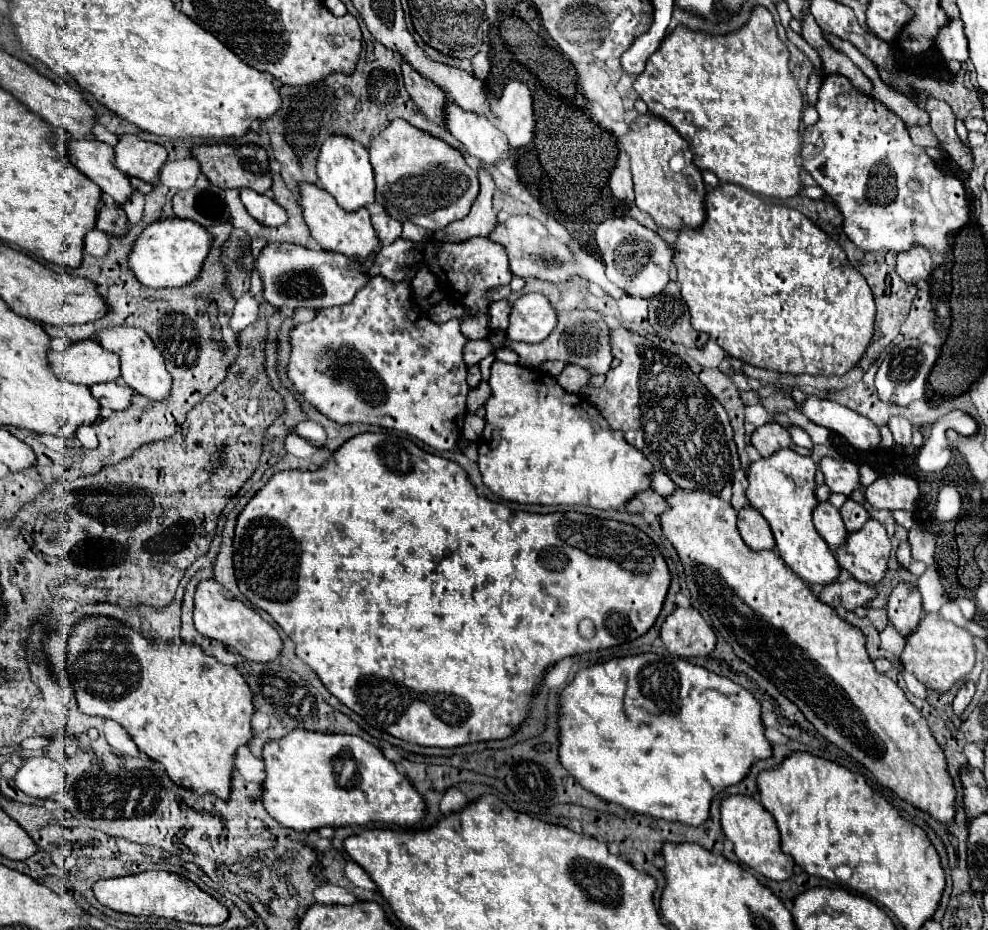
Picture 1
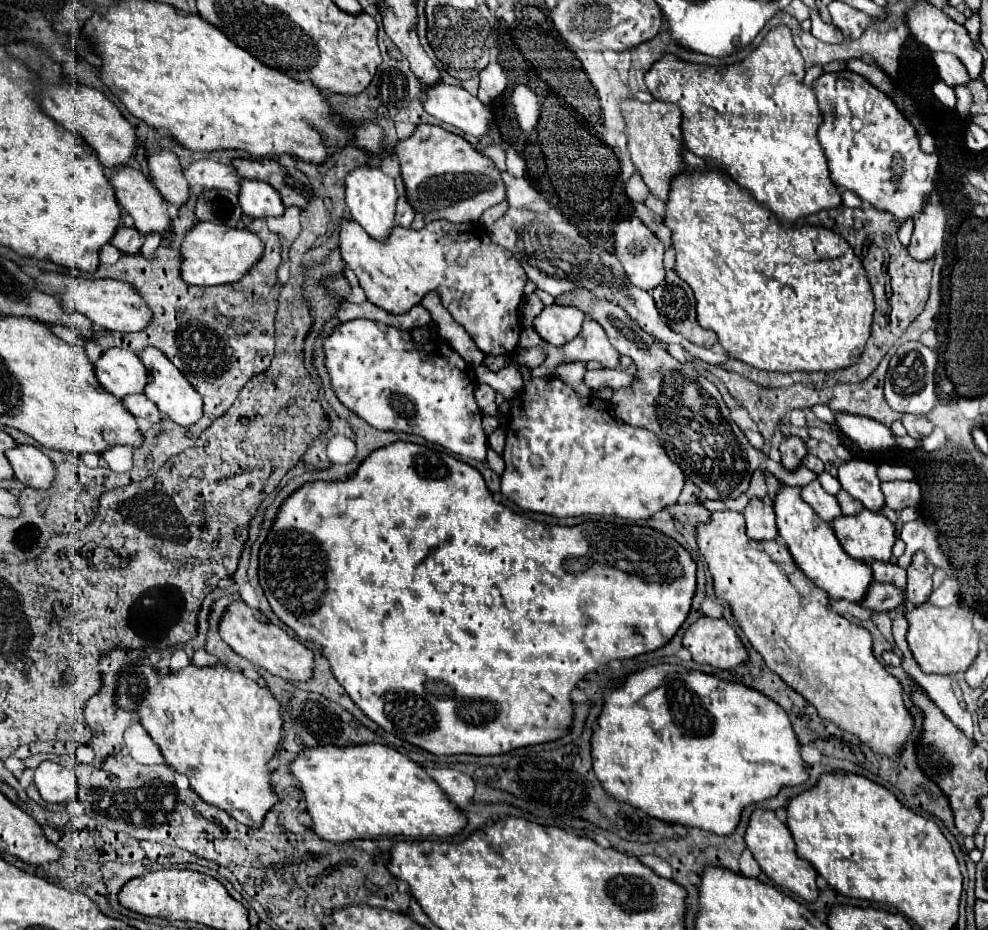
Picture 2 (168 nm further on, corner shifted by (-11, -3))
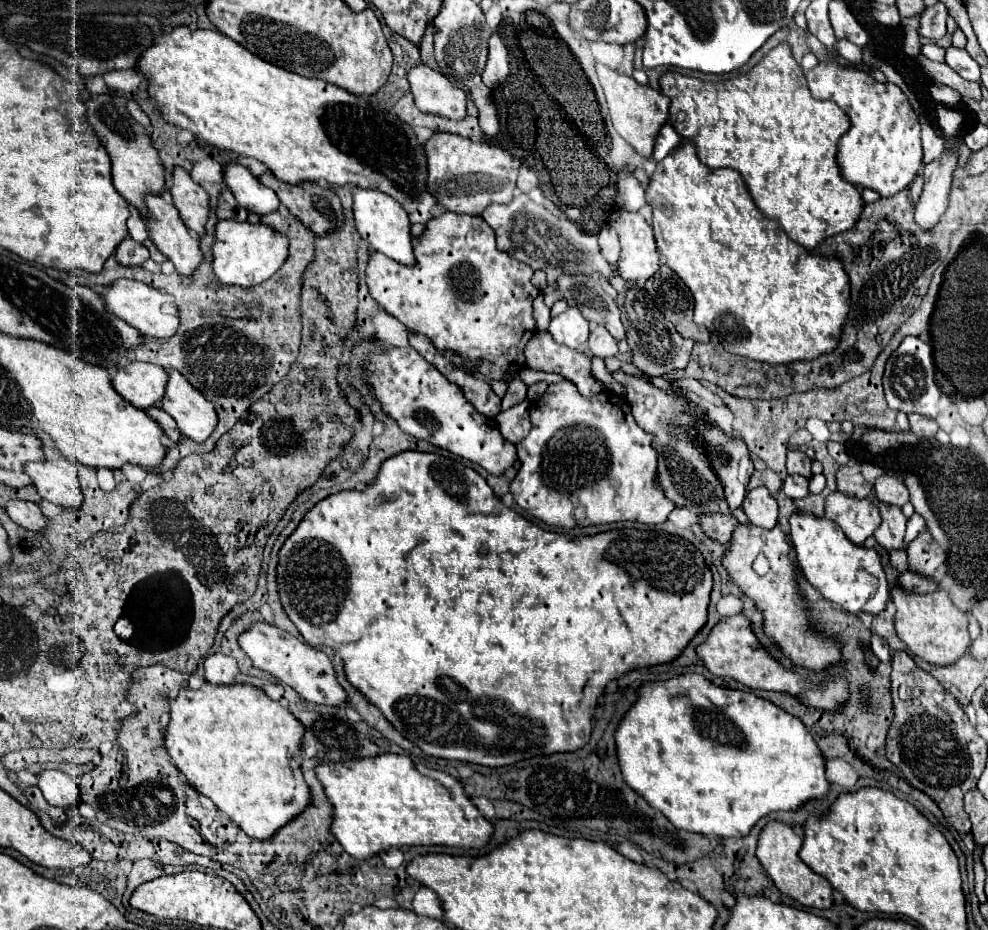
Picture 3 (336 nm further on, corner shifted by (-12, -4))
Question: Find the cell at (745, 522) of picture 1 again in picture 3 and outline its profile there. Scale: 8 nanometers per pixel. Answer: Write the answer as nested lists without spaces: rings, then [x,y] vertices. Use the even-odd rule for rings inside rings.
[[[756,487],[748,491],[742,509],[756,527],[772,529],[778,523],[778,505],[766,487]]]

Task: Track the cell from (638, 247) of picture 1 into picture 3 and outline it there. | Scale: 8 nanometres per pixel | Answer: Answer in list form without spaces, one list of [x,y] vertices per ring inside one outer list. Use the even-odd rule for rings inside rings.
[[[624,209],[617,210],[612,215],[610,225],[616,229],[616,233],[620,237],[620,247],[622,247],[620,259],[618,259],[618,275],[622,279],[630,279],[630,281],[646,281],[646,279],[650,279],[660,267],[652,227],[646,223],[646,219],[640,213]]]

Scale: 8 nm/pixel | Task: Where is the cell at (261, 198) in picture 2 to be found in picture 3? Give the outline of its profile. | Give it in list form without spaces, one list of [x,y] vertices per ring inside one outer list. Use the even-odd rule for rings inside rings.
[[[232,161],[224,167],[224,183],[226,187],[234,193],[236,201],[258,215],[266,215],[278,209],[280,201],[276,197],[276,193],[272,189],[268,189],[266,185],[262,185],[258,181],[258,177],[254,177],[250,173],[248,167]]]

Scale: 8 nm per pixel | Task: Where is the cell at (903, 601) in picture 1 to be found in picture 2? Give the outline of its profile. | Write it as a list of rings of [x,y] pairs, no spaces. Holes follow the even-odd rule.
[[[921,554],[913,556],[913,562],[907,570],[907,604],[909,606],[921,606],[929,600],[931,596],[931,576],[933,576],[935,566],[927,562]]]

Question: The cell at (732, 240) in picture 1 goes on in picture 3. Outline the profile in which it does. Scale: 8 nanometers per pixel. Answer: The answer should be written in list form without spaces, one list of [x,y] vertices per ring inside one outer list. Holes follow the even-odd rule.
[[[684,139],[680,147],[656,165],[646,185],[646,201],[654,211],[652,229],[658,253],[688,289],[694,289],[694,321],[708,327],[728,351],[766,363],[790,363],[816,359],[836,349],[836,339],[850,303],[844,267],[836,259],[822,259],[806,251],[786,235],[778,221],[762,215],[738,171],[710,169],[698,159],[696,145]]]

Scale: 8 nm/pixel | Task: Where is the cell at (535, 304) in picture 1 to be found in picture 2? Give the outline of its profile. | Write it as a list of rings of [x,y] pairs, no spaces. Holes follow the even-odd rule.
[[[553,302],[551,306],[545,306],[543,312],[533,320],[533,326],[545,342],[553,346],[563,346],[579,334],[583,320],[585,314],[579,308]]]

